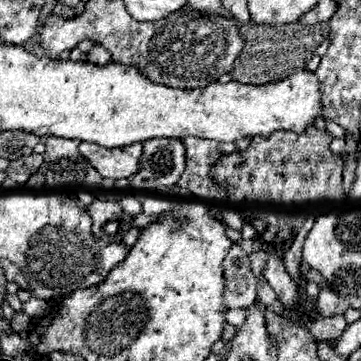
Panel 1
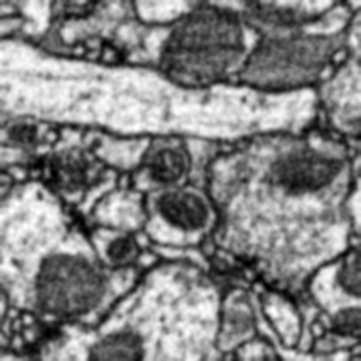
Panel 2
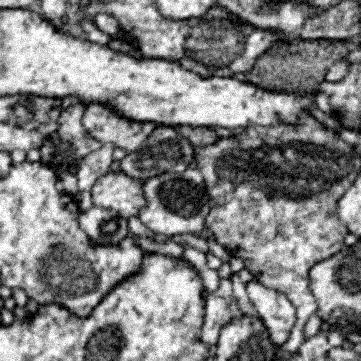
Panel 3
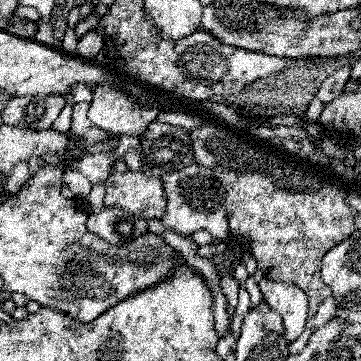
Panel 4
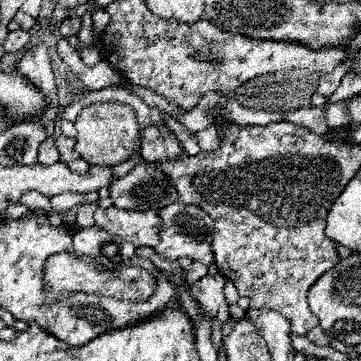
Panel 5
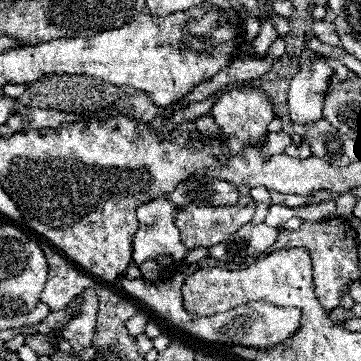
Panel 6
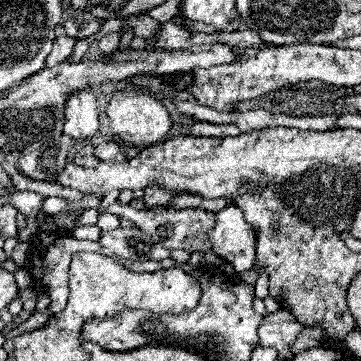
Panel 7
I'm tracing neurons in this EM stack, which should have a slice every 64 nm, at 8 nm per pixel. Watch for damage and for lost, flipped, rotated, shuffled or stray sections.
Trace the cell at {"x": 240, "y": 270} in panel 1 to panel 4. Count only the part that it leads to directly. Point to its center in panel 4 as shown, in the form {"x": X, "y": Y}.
{"x": 227, "y": 344}

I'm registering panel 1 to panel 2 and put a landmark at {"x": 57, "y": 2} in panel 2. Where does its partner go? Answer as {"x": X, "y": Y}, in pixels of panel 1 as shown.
{"x": 46, "y": 4}

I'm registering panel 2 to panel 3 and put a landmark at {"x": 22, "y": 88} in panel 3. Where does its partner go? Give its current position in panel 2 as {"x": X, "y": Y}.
{"x": 20, "y": 113}

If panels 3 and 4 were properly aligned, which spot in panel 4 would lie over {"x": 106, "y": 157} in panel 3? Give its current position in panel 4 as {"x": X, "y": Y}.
{"x": 116, "y": 150}

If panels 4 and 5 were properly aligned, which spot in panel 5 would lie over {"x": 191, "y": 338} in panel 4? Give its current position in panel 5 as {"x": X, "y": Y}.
{"x": 178, "y": 360}

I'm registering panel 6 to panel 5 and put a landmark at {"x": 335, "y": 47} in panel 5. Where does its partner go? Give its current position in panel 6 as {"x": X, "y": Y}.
{"x": 8, "y": 52}

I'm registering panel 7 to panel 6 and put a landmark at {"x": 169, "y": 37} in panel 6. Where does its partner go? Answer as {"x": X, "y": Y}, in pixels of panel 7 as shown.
{"x": 216, "y": 50}

